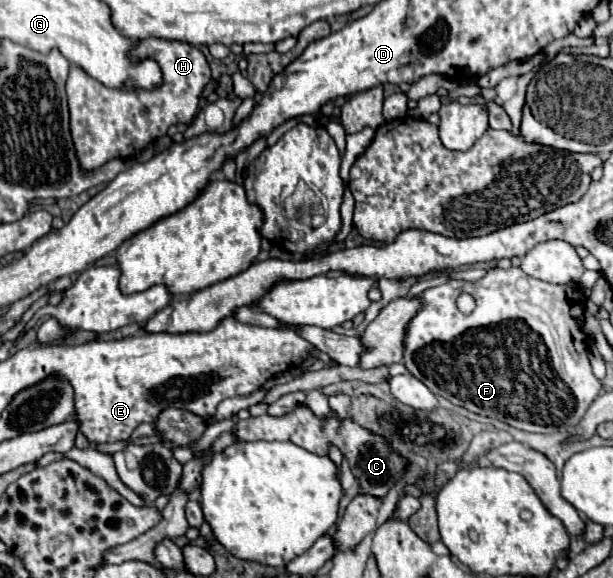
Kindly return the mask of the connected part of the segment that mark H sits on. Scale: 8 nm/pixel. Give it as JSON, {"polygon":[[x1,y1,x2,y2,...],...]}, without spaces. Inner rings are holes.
{"polygon":[[144,38,130,50,134,62,154,58,162,70,162,86,154,90,142,88,106,88,80,66,72,66,66,80,70,134,82,170,94,172,112,158,136,158,148,144,168,132,172,124,190,124,200,102,204,86,212,72,200,48,186,42,166,42,164,38]]}

